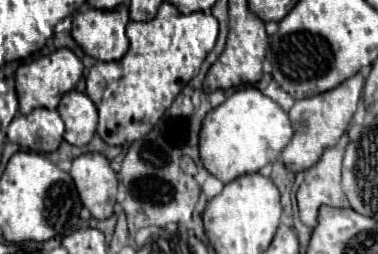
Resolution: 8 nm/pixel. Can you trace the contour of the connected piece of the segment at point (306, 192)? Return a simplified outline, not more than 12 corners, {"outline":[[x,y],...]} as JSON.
{"outline":[[349,135],[325,149],[297,191],[299,219],[317,225],[321,205],[349,207],[341,161]]}

